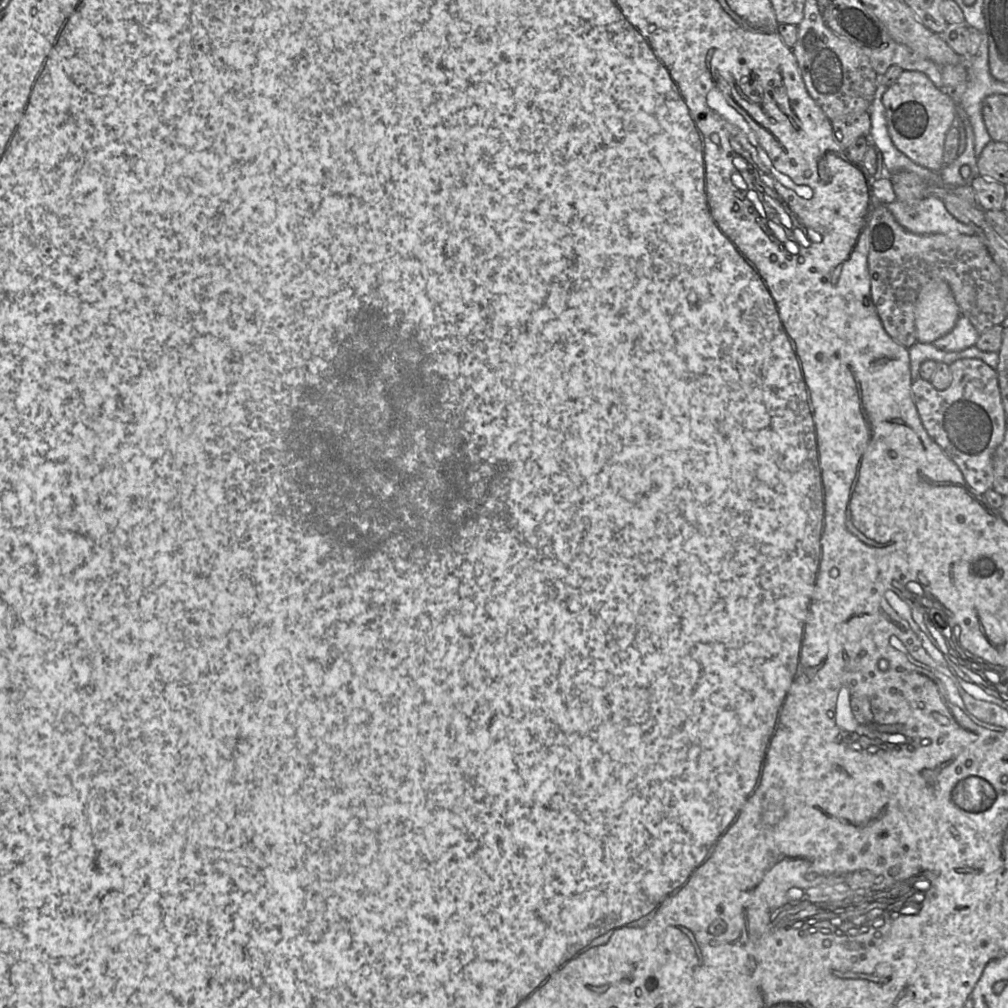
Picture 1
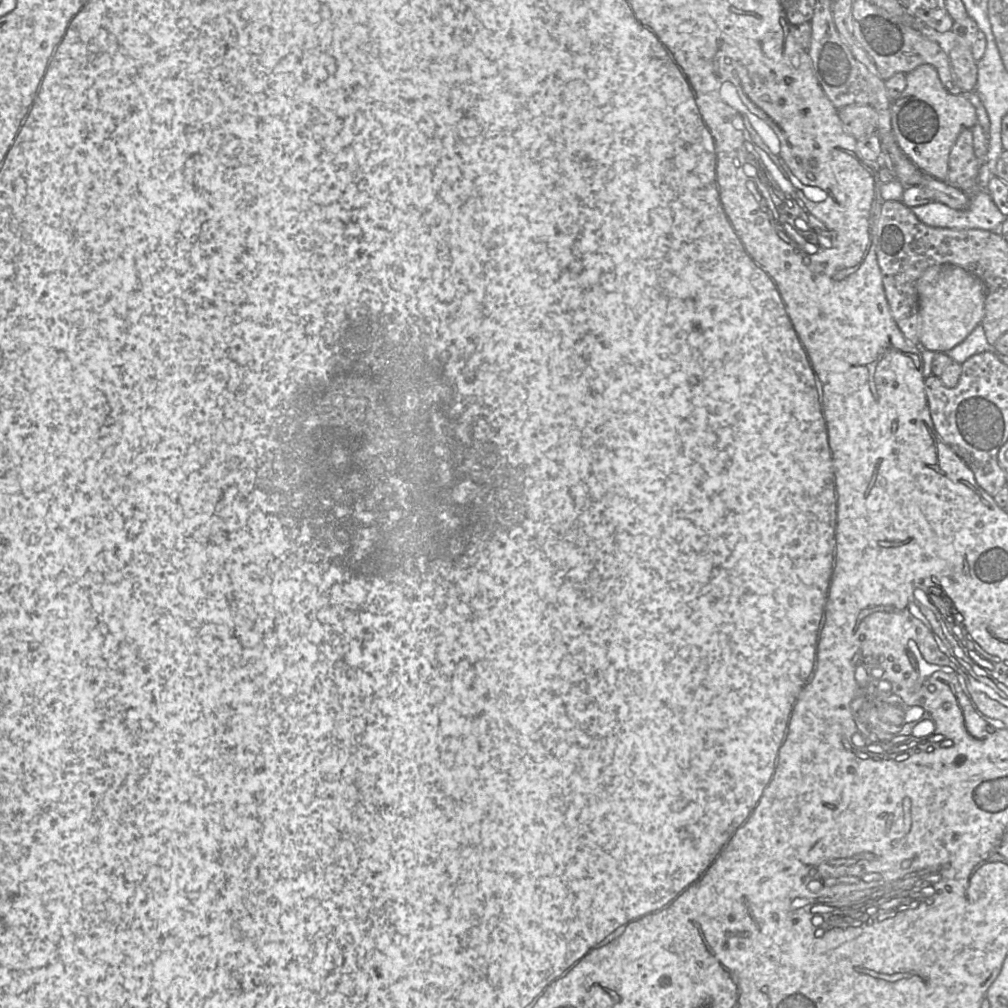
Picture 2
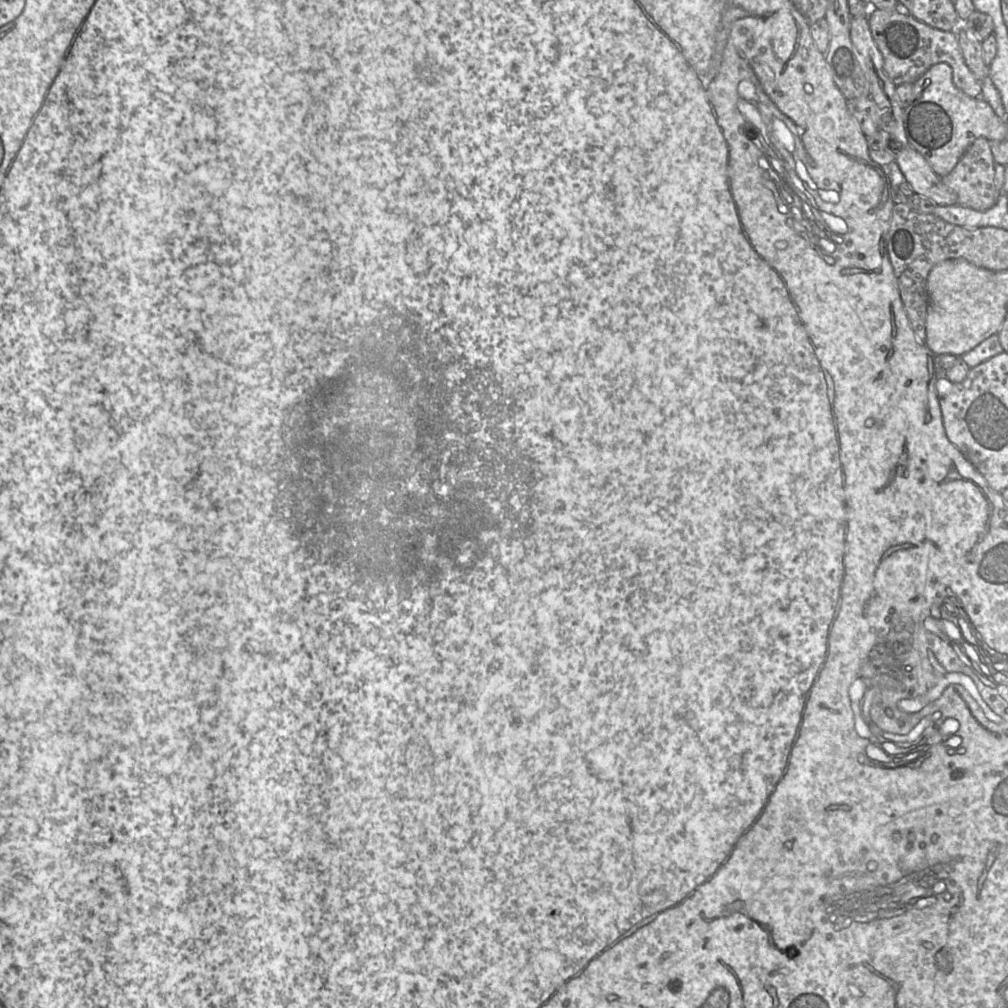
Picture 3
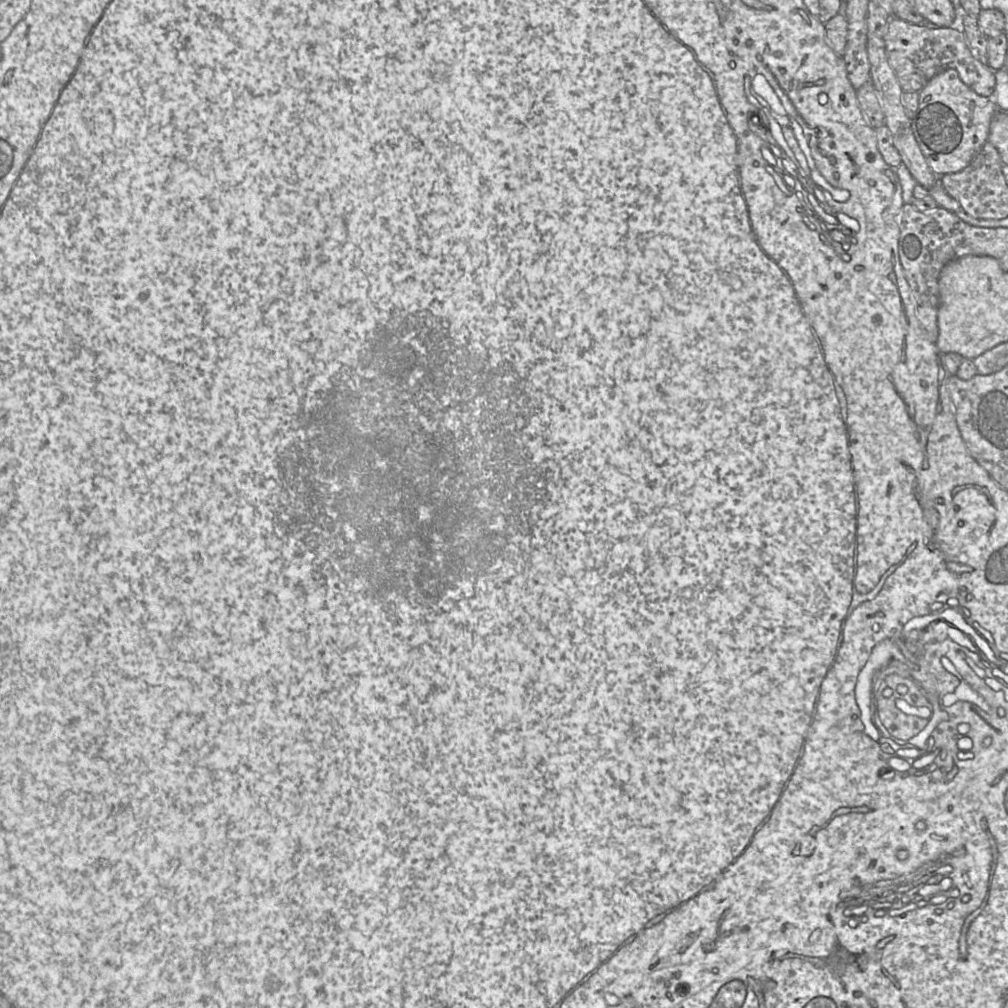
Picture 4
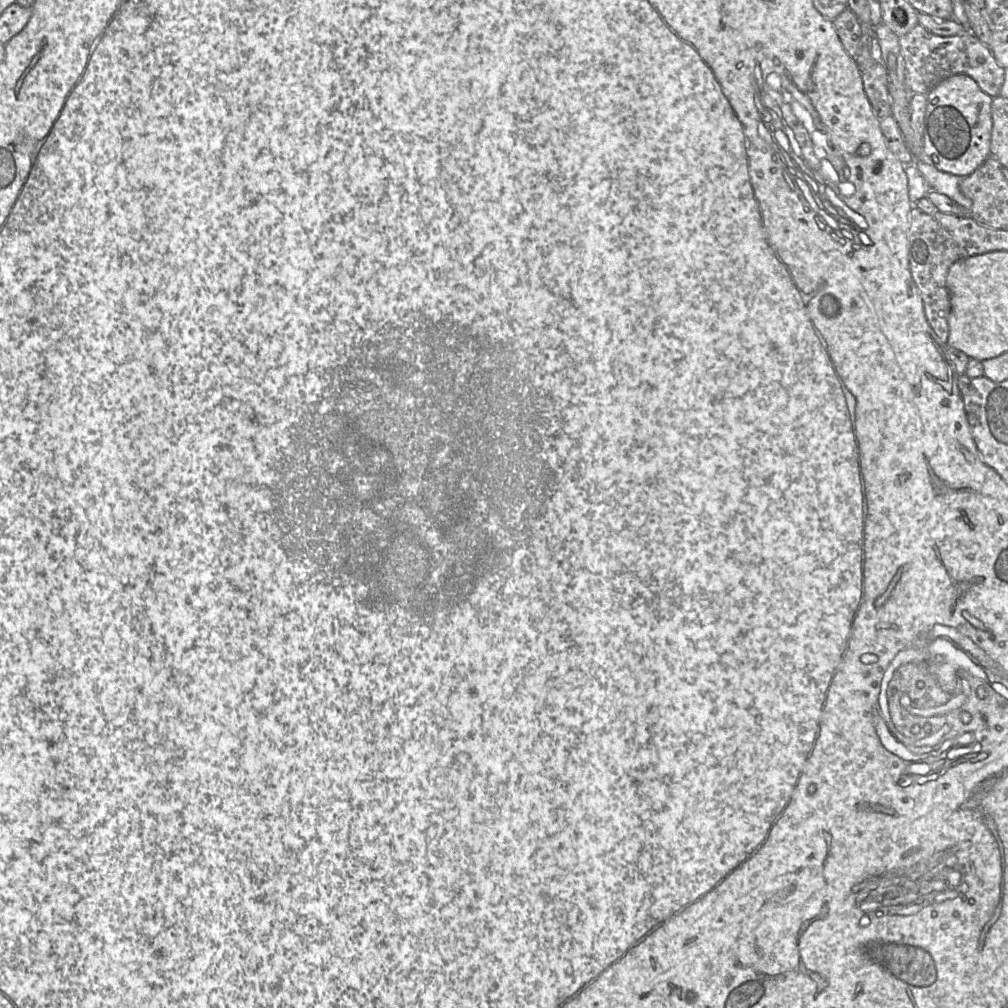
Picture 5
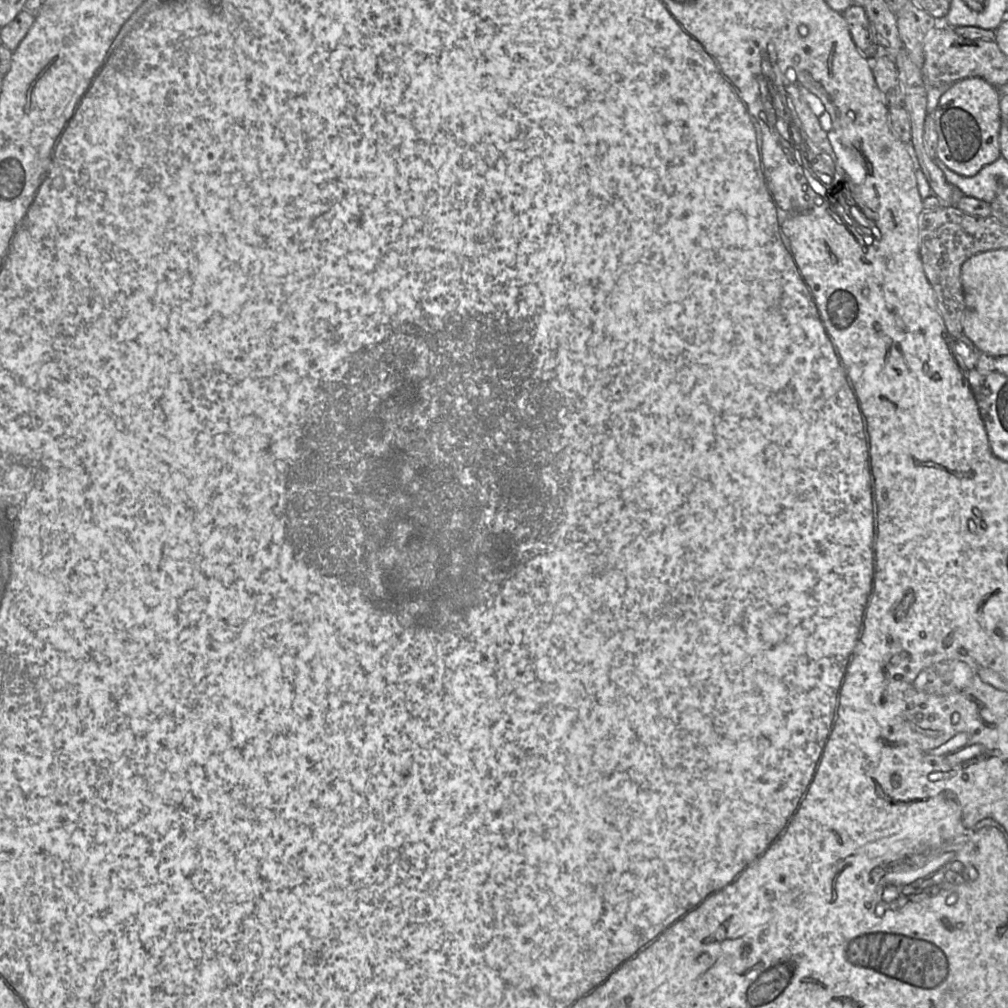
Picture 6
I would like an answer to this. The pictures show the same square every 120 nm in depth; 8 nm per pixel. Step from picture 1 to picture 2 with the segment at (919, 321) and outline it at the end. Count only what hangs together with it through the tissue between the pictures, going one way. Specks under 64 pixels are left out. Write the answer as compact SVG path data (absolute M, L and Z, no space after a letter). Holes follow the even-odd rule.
M939 264L929 267L916 284L919 298L920 340L922 349L936 353L947 353L960 344L974 330L981 325L984 316L986 290L984 284L973 274L952 264Z

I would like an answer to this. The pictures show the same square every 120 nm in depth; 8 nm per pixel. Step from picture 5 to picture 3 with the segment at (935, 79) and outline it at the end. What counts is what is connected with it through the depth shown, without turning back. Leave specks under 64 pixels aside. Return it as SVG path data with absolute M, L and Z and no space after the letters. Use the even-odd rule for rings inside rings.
M875 8L867 17L873 39L884 59L884 70L889 79L898 86L913 84L932 65L947 63L952 68L954 85L972 98L981 98L982 81L978 80L965 63L958 36L927 25L909 14L895 10Z

